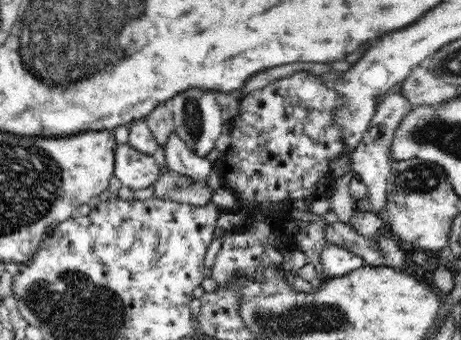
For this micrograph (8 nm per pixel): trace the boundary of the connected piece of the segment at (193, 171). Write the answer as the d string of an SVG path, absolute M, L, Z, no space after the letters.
M175 133L167 138L165 148L165 163L170 171L185 176L190 182L205 182L211 171L211 162L206 157L200 157Z

